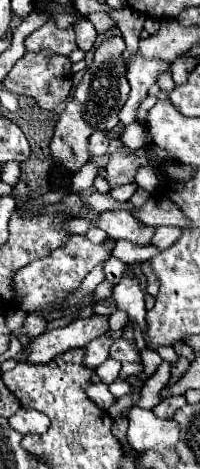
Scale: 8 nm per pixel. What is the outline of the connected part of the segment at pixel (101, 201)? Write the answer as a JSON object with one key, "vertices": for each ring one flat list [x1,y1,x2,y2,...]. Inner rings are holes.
{"vertices":[[90,191,88,197,86,197,86,205,94,211,94,213,102,213,102,211,108,211,108,209,128,209,132,211,132,205,130,203,116,203,110,195,102,195,98,191]]}

